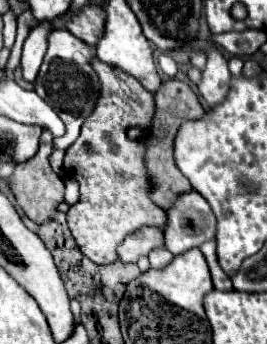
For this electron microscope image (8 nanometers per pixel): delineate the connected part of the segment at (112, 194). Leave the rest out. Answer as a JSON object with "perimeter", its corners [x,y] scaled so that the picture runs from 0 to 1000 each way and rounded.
{"perimeter":[[[371,174],[348,180],[348,192],[363,192],[363,215],[371,215],[371,227],[378,227],[378,285],[371,285],[371,297],[363,297],[363,314],[348,320],[348,337],[333,337],[333,343],[311,355],[311,372],[303,372],[296,401],[251,430],[251,442],[243,442],[243,471],[236,471],[236,500],[243,500],[243,512],[251,512],[251,517],[273,517],[273,523],[288,523],[288,529],[303,535],[303,576],[296,576],[288,593],[273,593],[273,599],[258,605],[258,616],[251,616],[251,651],[258,651],[258,669],[266,669],[273,692],[281,692],[281,703],[288,703],[296,727],[303,727],[326,750],[341,750],[356,767],[423,767],[431,756],[446,756],[446,744],[438,744],[438,715],[446,715],[483,680],[513,674],[513,669],[536,663],[536,657],[618,663],[618,651],[625,651],[625,616],[618,616],[610,605],[596,605],[596,599],[566,581],[566,564],[573,564],[581,541],[566,535],[558,506],[551,506],[551,477],[543,477],[551,413],[543,413],[543,401],[521,401],[521,407],[506,413],[506,407],[491,407],[491,401],[476,395],[476,378],[483,378],[483,372],[558,378],[558,372],[573,366],[573,337],[581,337],[581,285],[573,285],[573,273],[551,267],[506,227],[483,227],[476,215],[453,215],[446,203],[423,203],[423,192],[393,192],[393,186],[371,180]]]}

